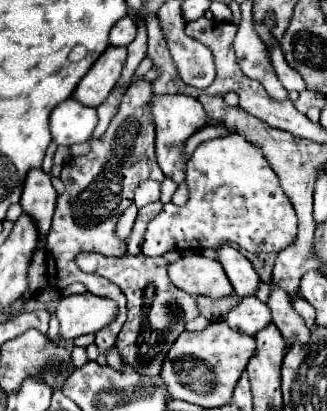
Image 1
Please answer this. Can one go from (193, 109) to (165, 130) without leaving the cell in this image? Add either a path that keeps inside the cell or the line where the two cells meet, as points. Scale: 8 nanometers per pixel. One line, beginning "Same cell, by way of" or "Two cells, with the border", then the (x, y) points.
Same cell, by way of (166, 133)

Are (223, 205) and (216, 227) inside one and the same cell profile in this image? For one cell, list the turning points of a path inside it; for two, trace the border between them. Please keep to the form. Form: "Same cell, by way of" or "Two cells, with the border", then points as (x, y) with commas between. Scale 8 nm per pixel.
Same cell, by way of (221, 216)

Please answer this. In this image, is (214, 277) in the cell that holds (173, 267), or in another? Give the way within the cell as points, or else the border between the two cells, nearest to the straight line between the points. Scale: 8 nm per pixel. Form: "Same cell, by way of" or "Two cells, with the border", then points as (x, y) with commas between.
Same cell, by way of (194, 274)

